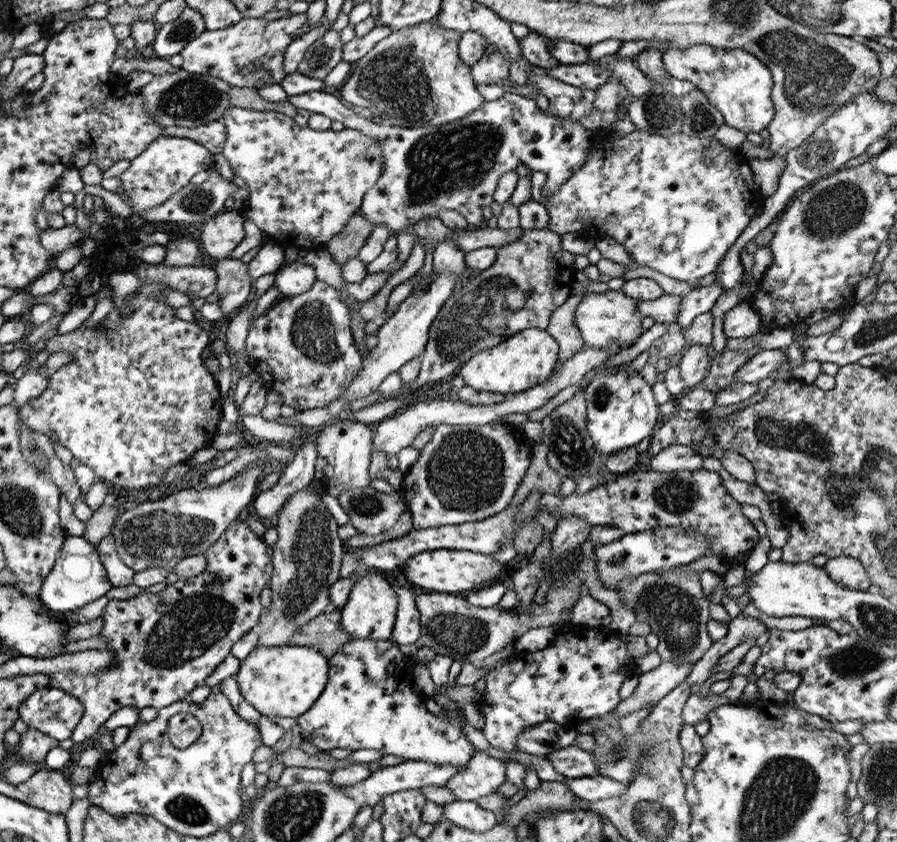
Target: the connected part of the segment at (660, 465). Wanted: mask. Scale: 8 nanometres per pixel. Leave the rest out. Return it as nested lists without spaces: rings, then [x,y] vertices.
[[[689,443],[685,445],[675,444],[658,450],[657,454],[650,458],[649,468],[657,472],[675,472],[676,470],[701,469],[701,458]]]

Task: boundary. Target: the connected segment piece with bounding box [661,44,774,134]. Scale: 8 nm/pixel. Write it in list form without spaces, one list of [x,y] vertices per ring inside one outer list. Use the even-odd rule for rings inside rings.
[[[705,44],[683,50],[661,50],[662,64],[669,77],[699,87],[711,106],[721,114],[723,124],[745,134],[759,132],[770,123],[774,110],[770,99],[772,77],[753,55],[743,50],[721,50]]]

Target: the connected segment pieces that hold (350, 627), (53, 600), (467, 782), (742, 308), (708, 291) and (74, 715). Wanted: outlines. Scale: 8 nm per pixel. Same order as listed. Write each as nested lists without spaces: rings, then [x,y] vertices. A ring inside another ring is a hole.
[[[361,569],[352,573],[354,583],[350,586],[345,604],[340,607],[342,630],[351,639],[367,638],[376,641],[392,641],[393,626],[396,620],[397,595],[391,582],[376,570]]]
[[[67,536],[53,568],[41,583],[39,599],[49,610],[67,615],[97,600],[111,587],[105,576],[105,569],[99,561],[96,548],[82,536]]]
[[[475,752],[467,762],[465,770],[455,773],[443,787],[448,788],[454,794],[454,798],[460,801],[475,801],[476,798],[487,796],[491,792],[496,792],[497,786],[501,786],[504,782],[505,766],[501,761],[493,759],[493,756],[487,756],[479,752]]]
[[[739,302],[727,310],[722,319],[725,338],[749,338],[760,332],[761,319],[748,302]]]
[[[711,283],[710,286],[697,287],[683,294],[680,297],[680,311],[676,315],[676,323],[680,330],[685,330],[698,314],[711,310],[715,300],[723,292],[717,283]]]
[[[47,686],[19,703],[18,718],[57,742],[70,738],[83,714],[82,704],[70,694]]]

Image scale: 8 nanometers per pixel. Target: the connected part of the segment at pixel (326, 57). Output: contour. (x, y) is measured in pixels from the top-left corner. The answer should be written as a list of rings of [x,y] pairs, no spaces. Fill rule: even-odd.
[[[327,30],[323,38],[315,40],[315,43],[309,46],[296,72],[317,80],[325,79],[329,70],[341,62],[342,46],[340,34],[335,30]]]

